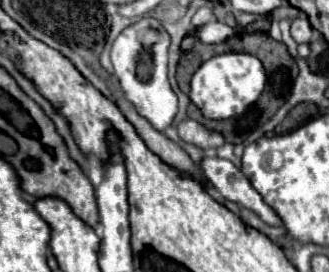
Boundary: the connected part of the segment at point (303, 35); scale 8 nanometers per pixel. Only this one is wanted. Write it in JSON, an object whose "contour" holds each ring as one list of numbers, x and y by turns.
{"contour":[[297,17,293,19,291,23,291,35,297,43,309,43,311,41,311,35,313,35,313,29,311,29,311,23,303,17]]}

